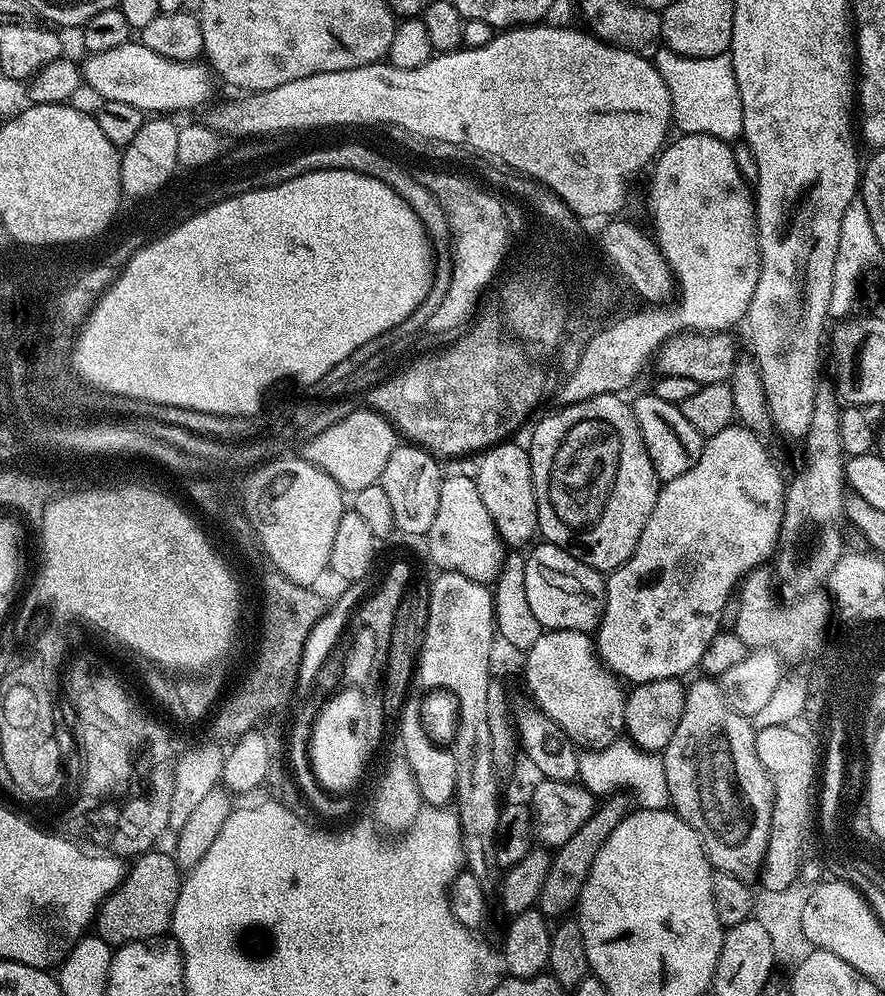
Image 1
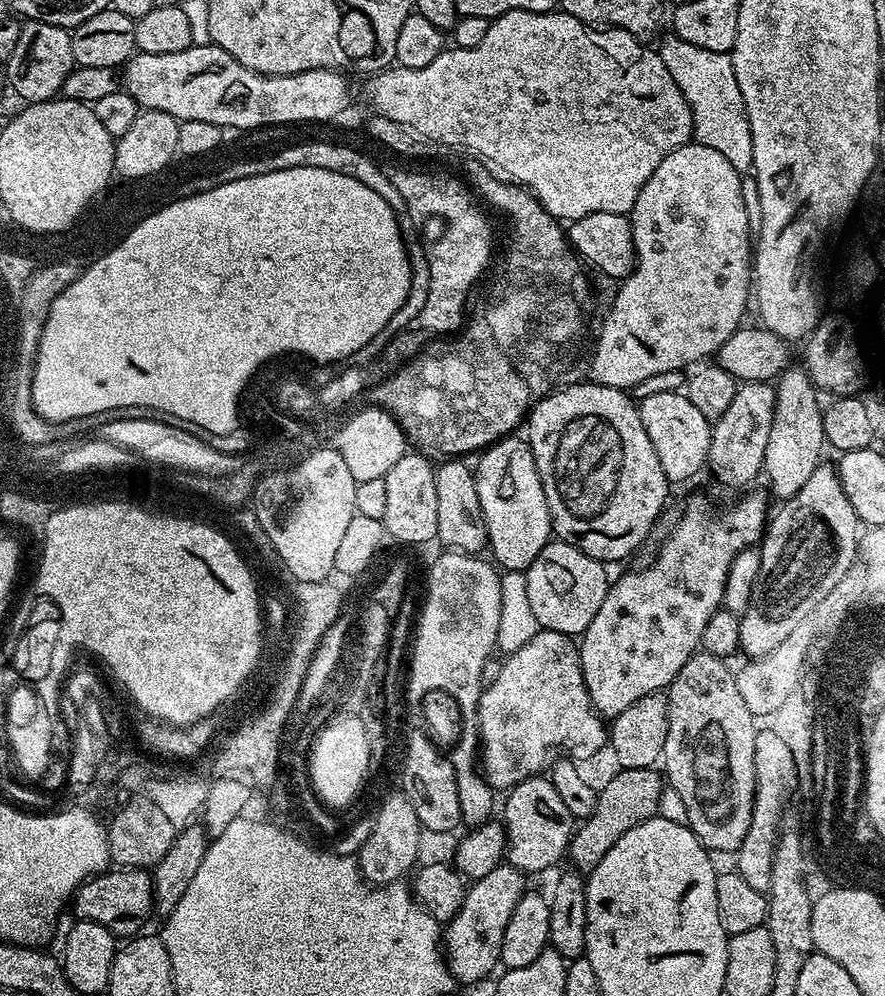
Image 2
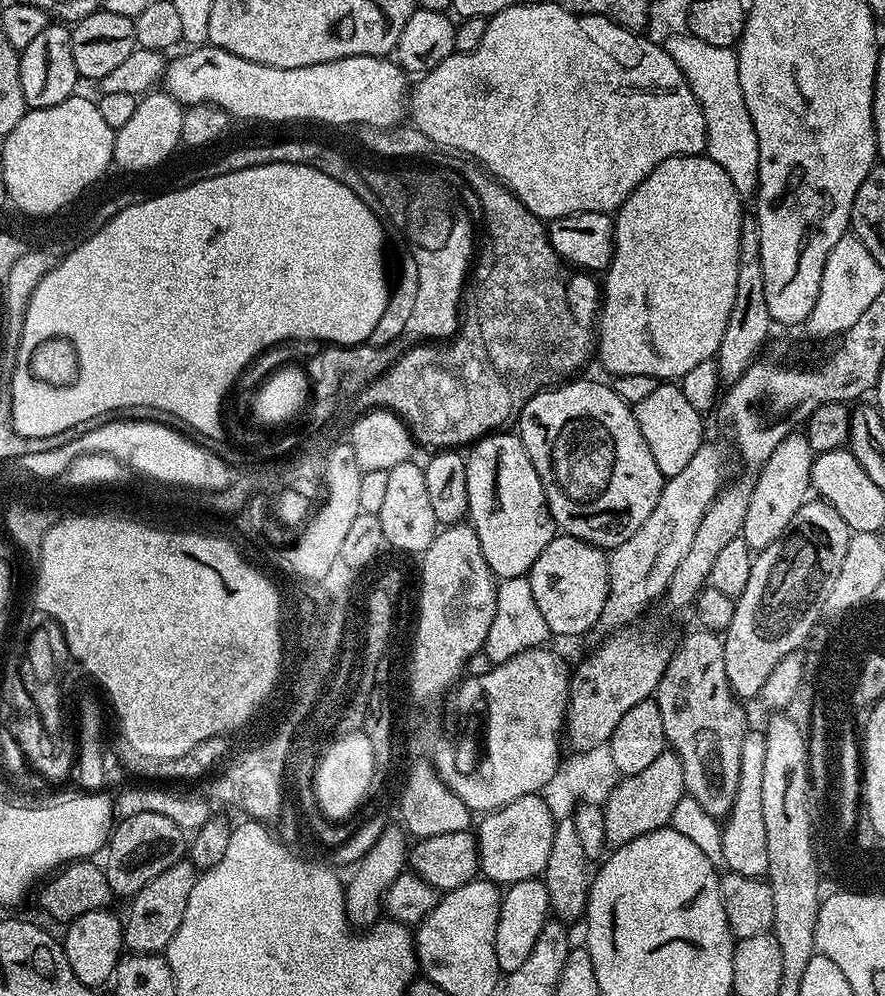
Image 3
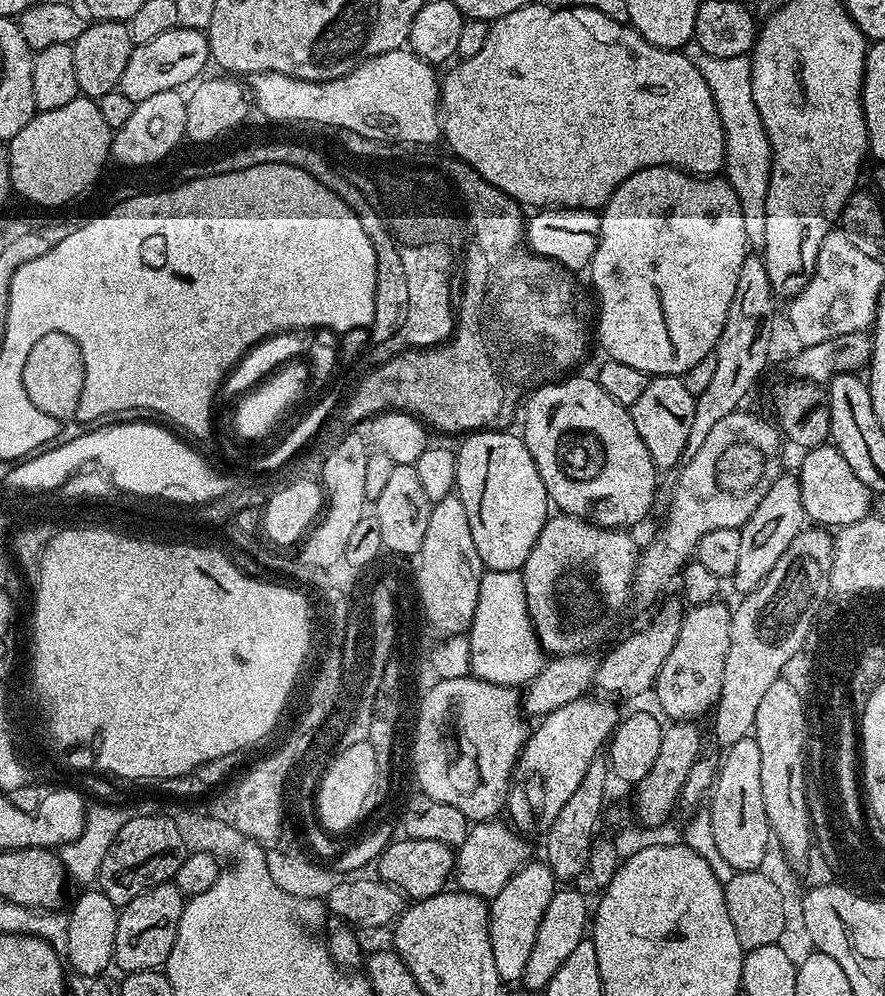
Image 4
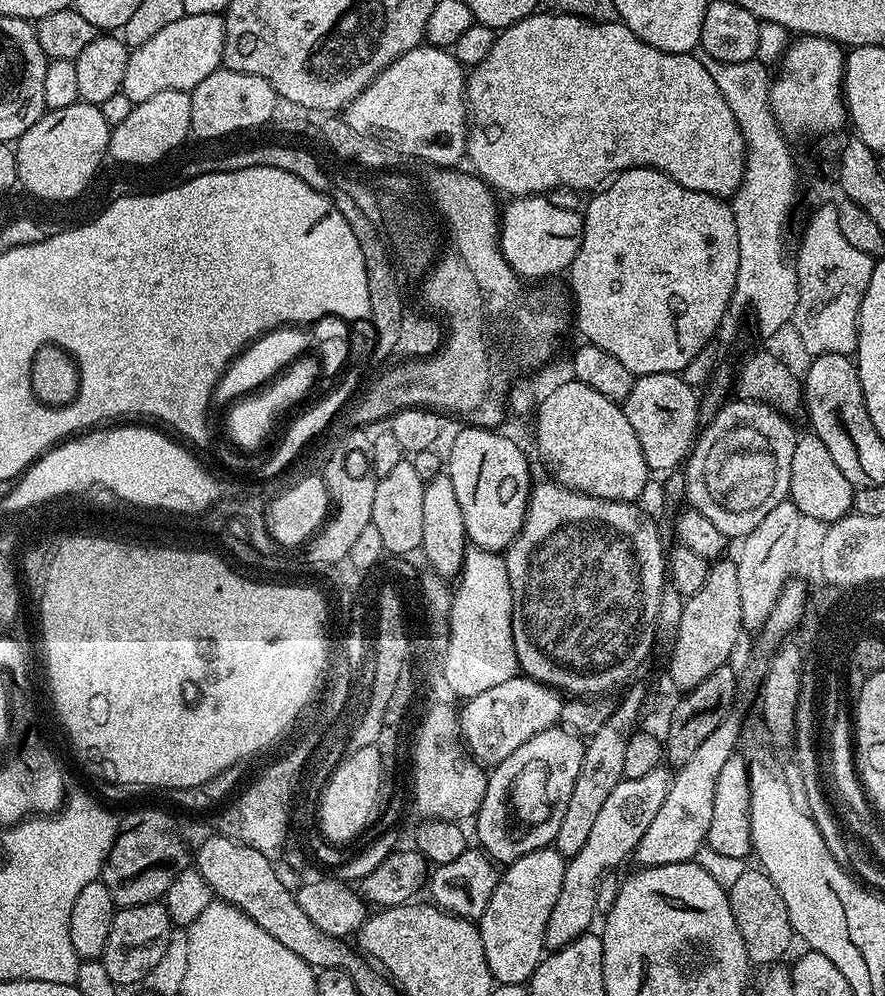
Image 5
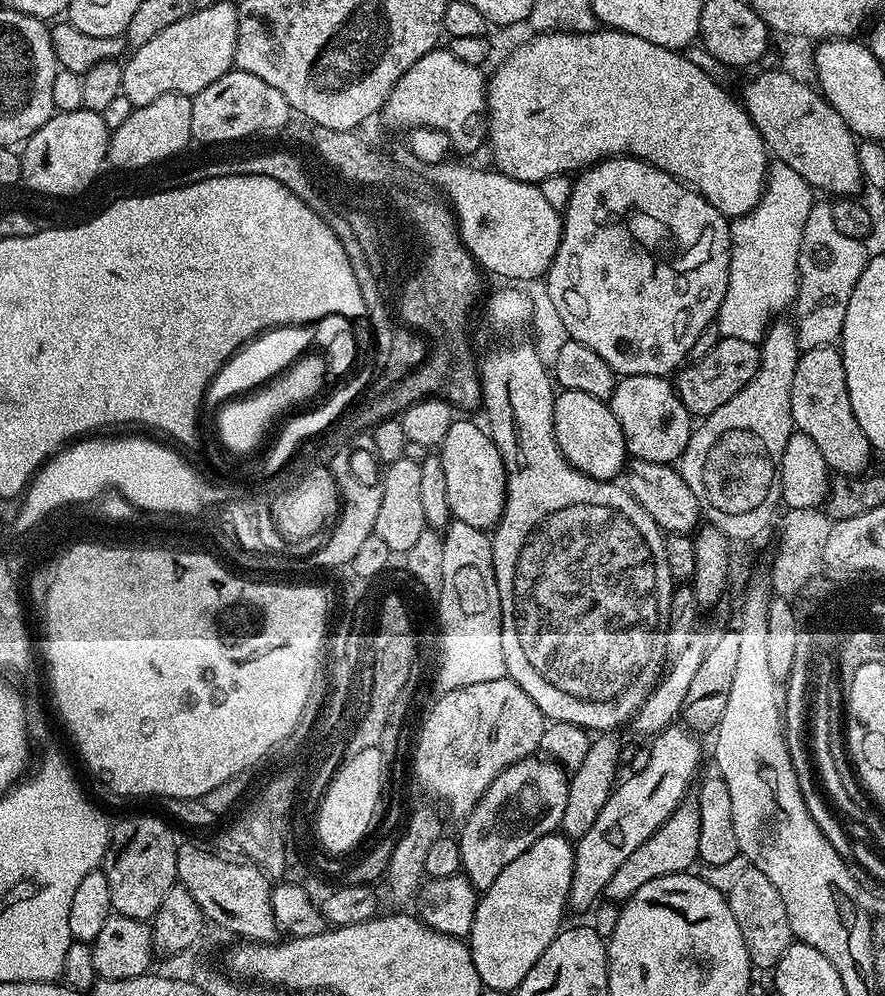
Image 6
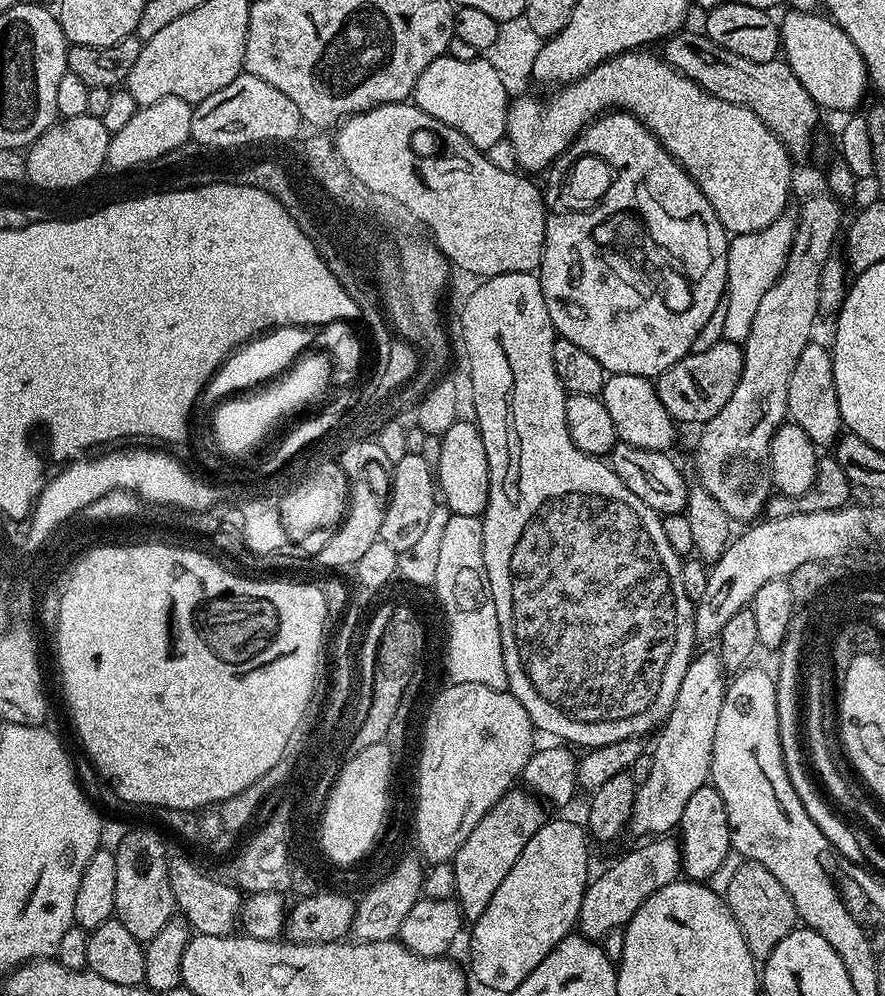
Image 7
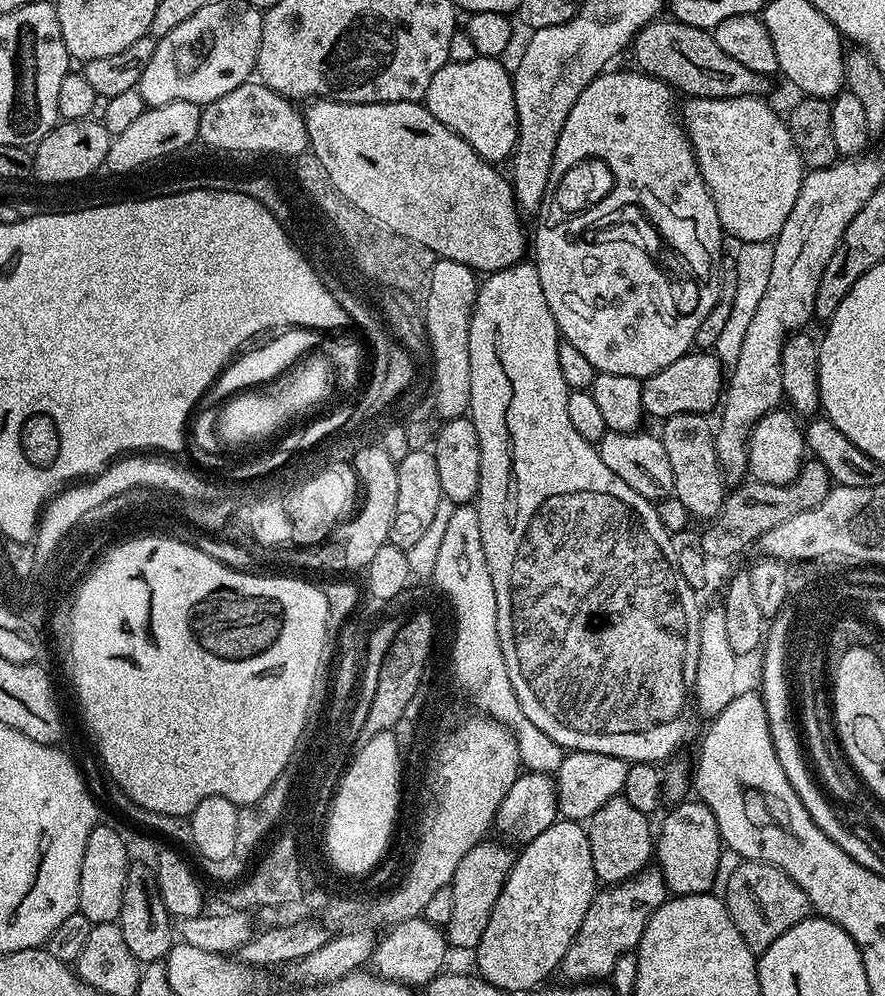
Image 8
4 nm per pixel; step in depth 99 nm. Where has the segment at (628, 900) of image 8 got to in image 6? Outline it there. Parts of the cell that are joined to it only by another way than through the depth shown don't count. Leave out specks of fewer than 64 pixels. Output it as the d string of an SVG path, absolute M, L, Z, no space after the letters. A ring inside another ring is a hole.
M686 798L674 810L674 814L670 814L670 818L666 818L666 822L662 822L662 826L658 826L658 830L654 830L654 834L650 834L650 838L642 842L642 846L638 846L638 850L634 850L634 854L630 854L626 862L622 862L622 866L618 866L614 878L610 878L604 888L604 896L612 902L629 900L634 890L646 886L646 882L662 878L666 874L689 871L693 867L691 864L695 865L697 860L698 806L695 799Z

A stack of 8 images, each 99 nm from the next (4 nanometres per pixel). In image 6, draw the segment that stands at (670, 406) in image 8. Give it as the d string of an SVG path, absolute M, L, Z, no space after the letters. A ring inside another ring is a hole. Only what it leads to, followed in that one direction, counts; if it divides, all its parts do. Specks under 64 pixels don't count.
M721 338L706 358L685 363L675 373L676 393L678 398L682 398L682 406L686 406L693 417L706 417L718 410L718 406L726 406L738 390L745 388L750 378L754 378L759 365L760 349L757 345L742 342L739 338Z

